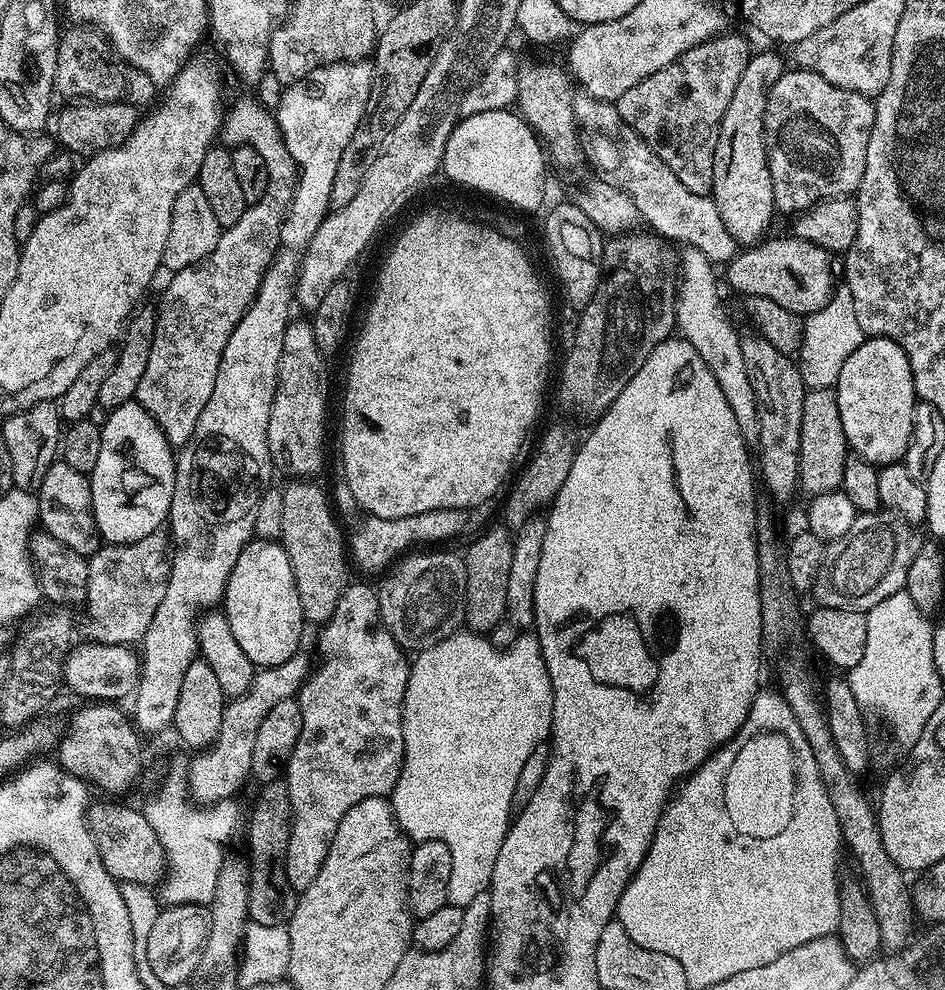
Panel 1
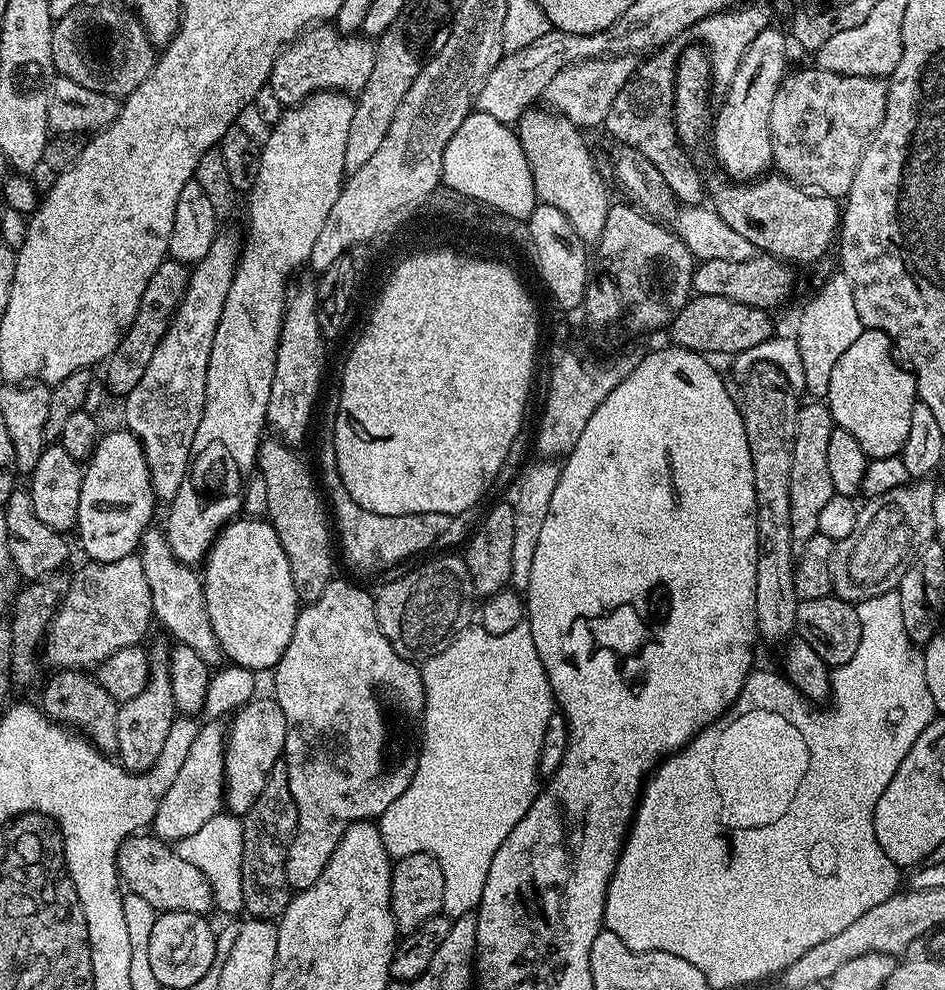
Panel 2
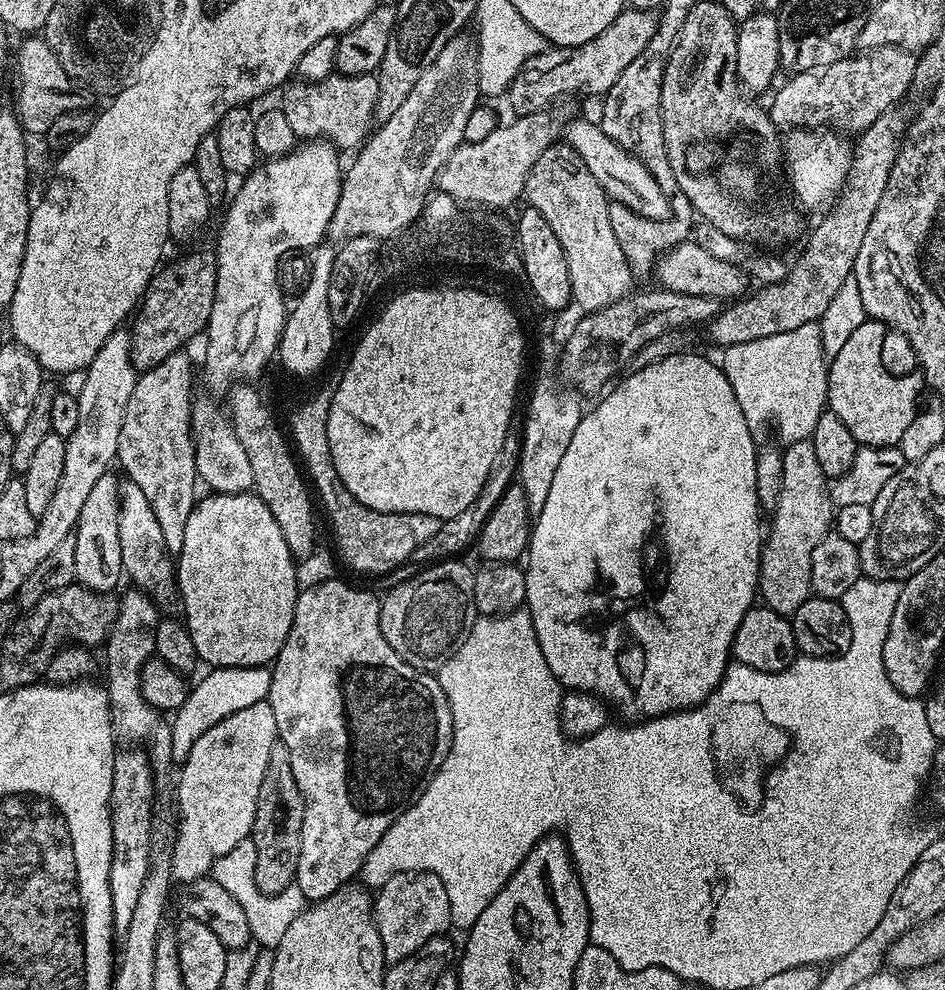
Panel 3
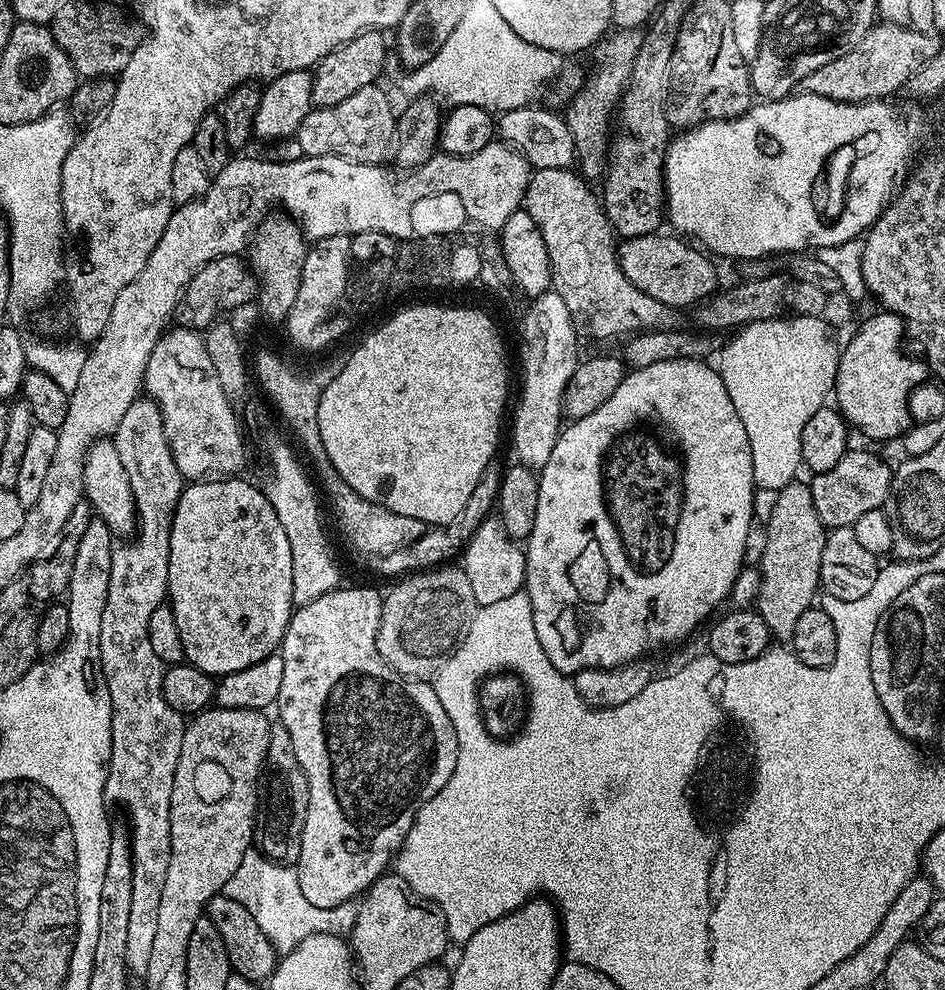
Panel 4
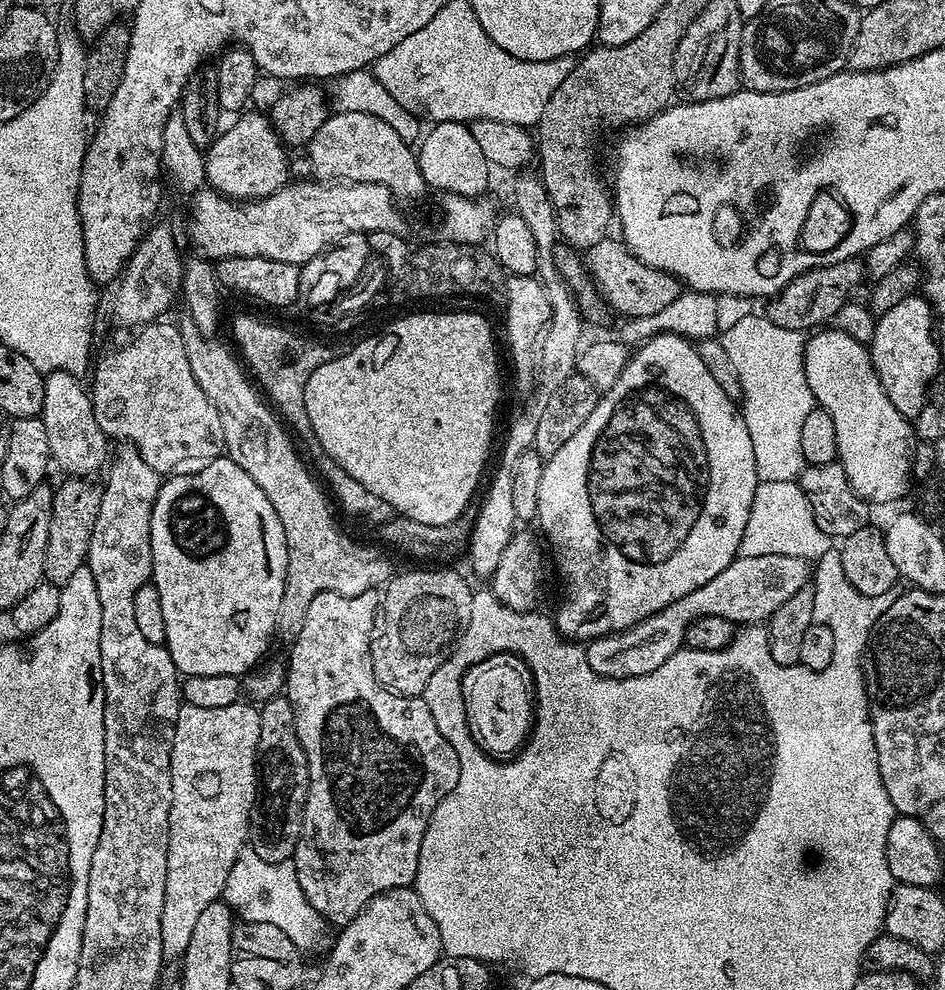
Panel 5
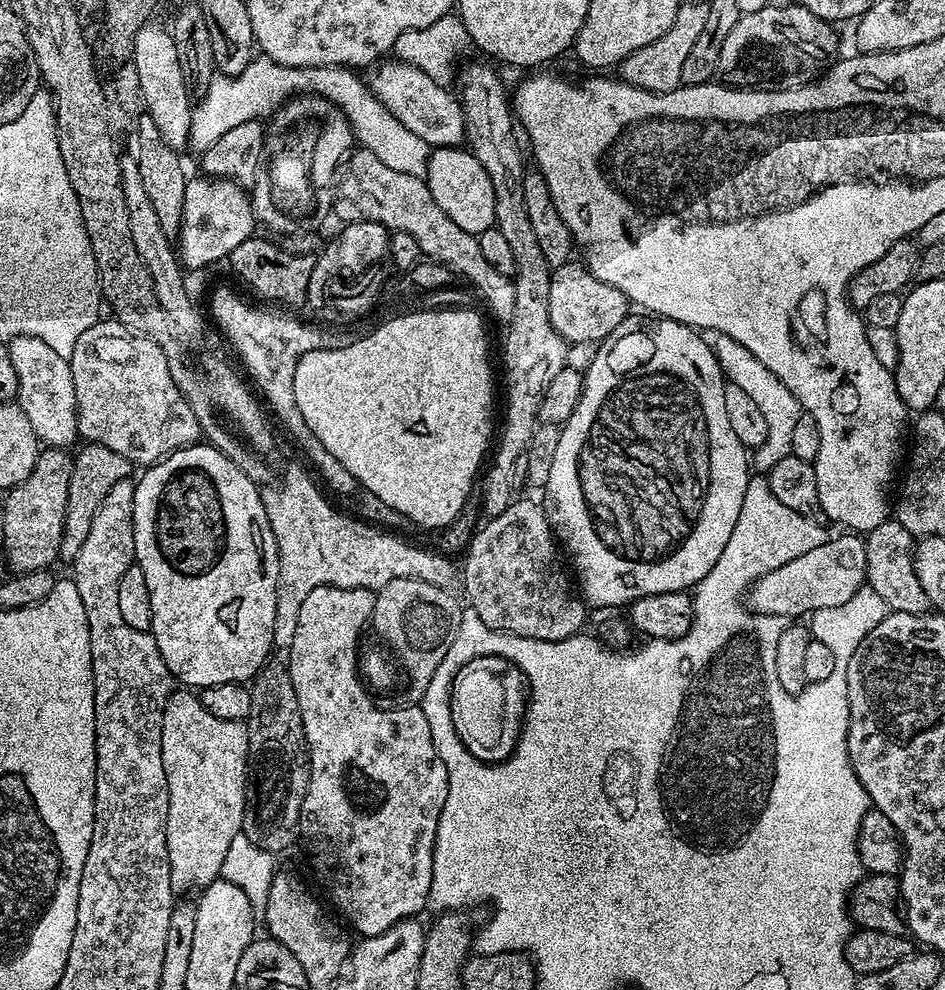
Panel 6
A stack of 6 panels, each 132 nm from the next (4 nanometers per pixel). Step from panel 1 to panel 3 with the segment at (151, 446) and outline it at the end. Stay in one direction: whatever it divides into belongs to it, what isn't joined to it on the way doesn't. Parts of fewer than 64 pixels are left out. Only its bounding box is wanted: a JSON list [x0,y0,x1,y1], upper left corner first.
[74,470,122,593]

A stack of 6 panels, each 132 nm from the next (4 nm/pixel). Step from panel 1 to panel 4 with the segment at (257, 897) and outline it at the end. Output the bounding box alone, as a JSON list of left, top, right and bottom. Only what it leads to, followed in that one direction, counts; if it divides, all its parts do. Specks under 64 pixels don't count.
[254,722,308,866]

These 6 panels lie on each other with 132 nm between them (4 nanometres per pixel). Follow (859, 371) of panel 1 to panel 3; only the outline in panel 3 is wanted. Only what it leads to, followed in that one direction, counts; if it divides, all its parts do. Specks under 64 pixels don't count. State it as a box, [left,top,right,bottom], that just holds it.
[827,318,926,448]

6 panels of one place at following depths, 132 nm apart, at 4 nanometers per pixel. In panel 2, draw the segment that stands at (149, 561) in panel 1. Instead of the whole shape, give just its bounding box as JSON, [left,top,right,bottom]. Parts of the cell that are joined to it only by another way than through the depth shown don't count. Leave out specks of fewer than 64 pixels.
[42,555,154,670]

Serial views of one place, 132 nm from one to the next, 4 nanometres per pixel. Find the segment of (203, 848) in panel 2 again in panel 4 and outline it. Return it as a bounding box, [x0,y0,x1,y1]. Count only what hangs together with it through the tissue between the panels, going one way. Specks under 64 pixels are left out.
[223,850,322,953]

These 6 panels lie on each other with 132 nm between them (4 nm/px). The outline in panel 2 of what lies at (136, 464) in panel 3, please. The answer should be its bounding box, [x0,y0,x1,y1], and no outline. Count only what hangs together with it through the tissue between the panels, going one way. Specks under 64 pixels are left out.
[123,235,241,502]

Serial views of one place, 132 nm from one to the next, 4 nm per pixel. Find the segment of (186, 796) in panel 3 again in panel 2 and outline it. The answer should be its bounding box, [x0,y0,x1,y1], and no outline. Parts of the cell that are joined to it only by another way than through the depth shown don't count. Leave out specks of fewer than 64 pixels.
[224,698,286,814]

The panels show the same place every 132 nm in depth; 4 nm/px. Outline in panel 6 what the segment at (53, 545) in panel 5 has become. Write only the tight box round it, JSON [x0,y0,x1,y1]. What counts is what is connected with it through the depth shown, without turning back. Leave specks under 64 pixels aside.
[59,442,134,562]

